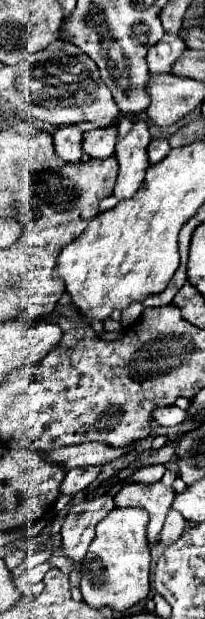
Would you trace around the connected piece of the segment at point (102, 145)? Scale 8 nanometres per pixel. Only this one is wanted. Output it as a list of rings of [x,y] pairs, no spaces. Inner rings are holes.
[[[117,126],[89,130],[85,134],[85,152],[91,158],[107,158],[107,156],[113,156],[117,138],[119,138]]]

